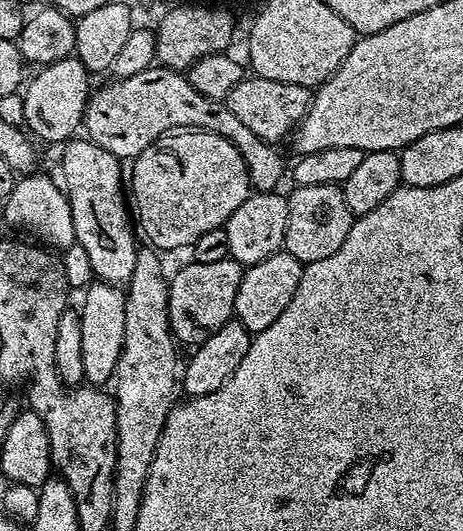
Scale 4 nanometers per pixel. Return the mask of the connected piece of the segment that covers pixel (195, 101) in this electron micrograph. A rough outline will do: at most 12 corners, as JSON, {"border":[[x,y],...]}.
{"border":[[152,65],[97,88],[84,131],[119,161],[201,129],[240,153],[254,191],[288,163],[225,101]]}

